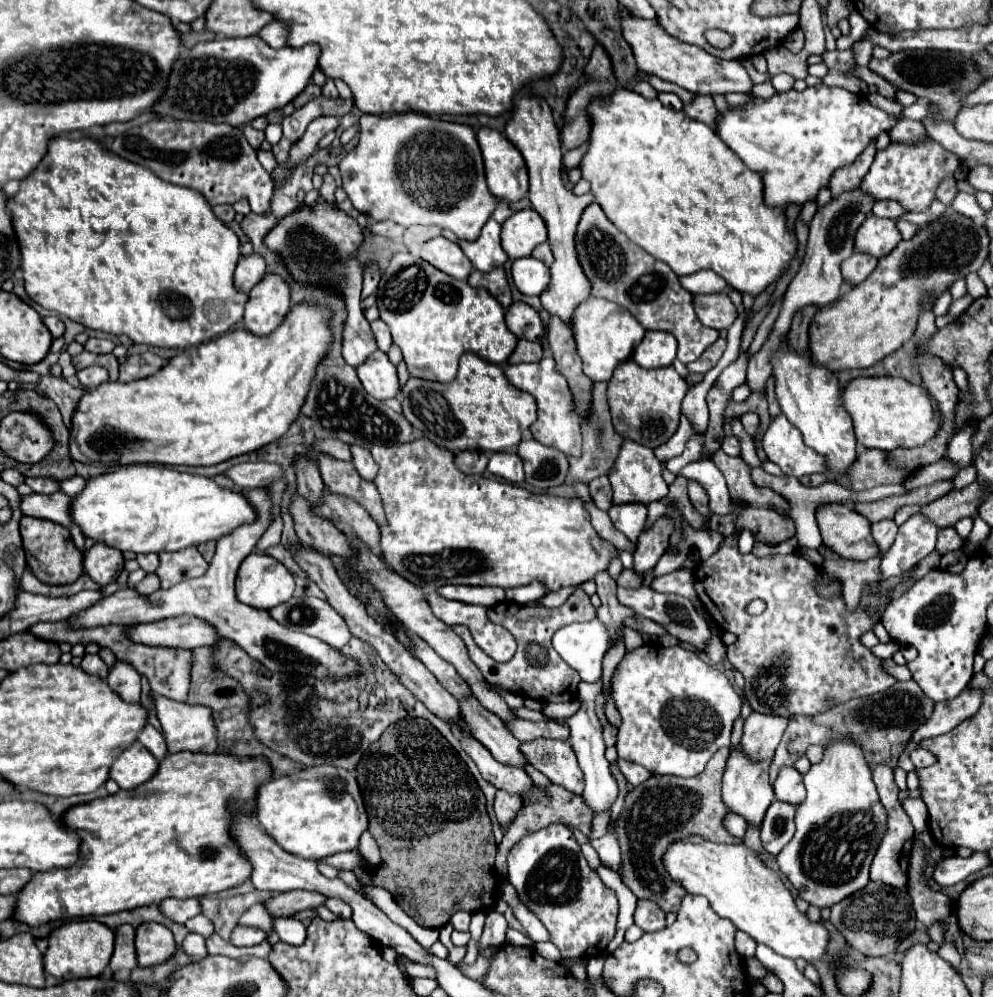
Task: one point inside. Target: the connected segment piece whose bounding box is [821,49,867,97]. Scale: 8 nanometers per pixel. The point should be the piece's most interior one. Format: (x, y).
(839, 62)

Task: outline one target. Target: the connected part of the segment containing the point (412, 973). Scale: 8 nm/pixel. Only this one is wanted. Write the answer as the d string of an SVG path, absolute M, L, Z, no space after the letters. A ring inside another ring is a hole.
M397 955L397 963L403 963L405 965L405 971L409 975L409 979L413 977L431 977L435 979L435 971L431 967L423 967L423 965L417 965L417 963L411 963L407 957L403 955Z

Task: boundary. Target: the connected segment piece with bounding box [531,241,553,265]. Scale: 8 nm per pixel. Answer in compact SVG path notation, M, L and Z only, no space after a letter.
M545 241L543 245L539 245L539 247L535 247L531 255L533 255L535 259L543 261L545 265L551 265L551 263L553 263L553 255L551 255L551 249L549 249L549 243L547 243L547 241Z

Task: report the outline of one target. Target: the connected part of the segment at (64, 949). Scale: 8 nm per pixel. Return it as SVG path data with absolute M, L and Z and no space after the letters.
M69 921L61 927L55 927L47 941L47 953L43 955L43 967L47 975L53 975L57 981L67 979L81 979L81 977L99 977L105 967L109 965L109 959L113 955L113 931L99 923L99 921Z

